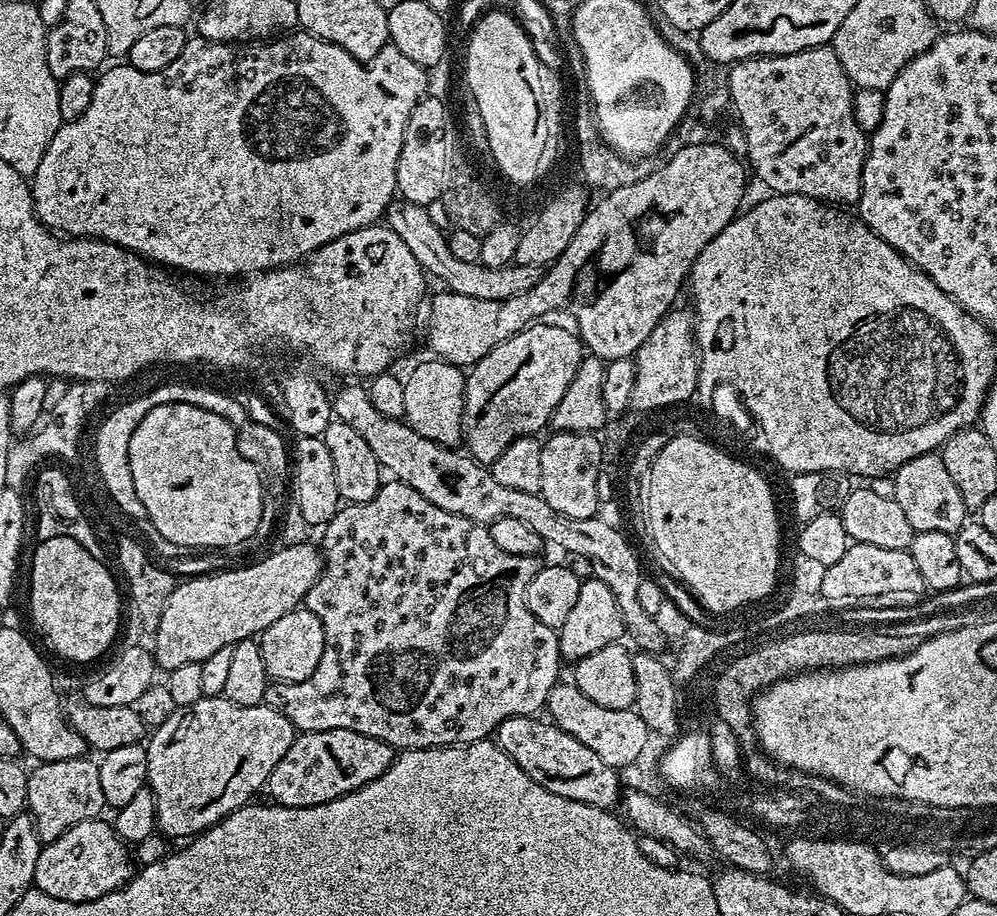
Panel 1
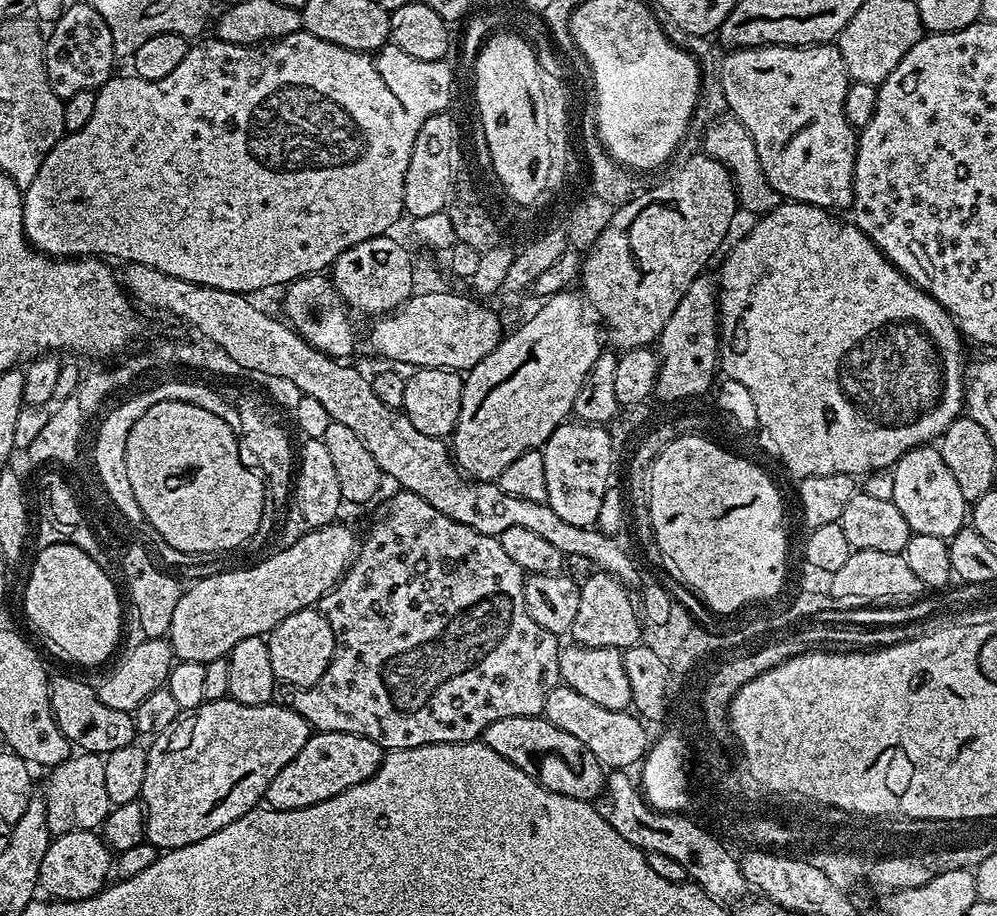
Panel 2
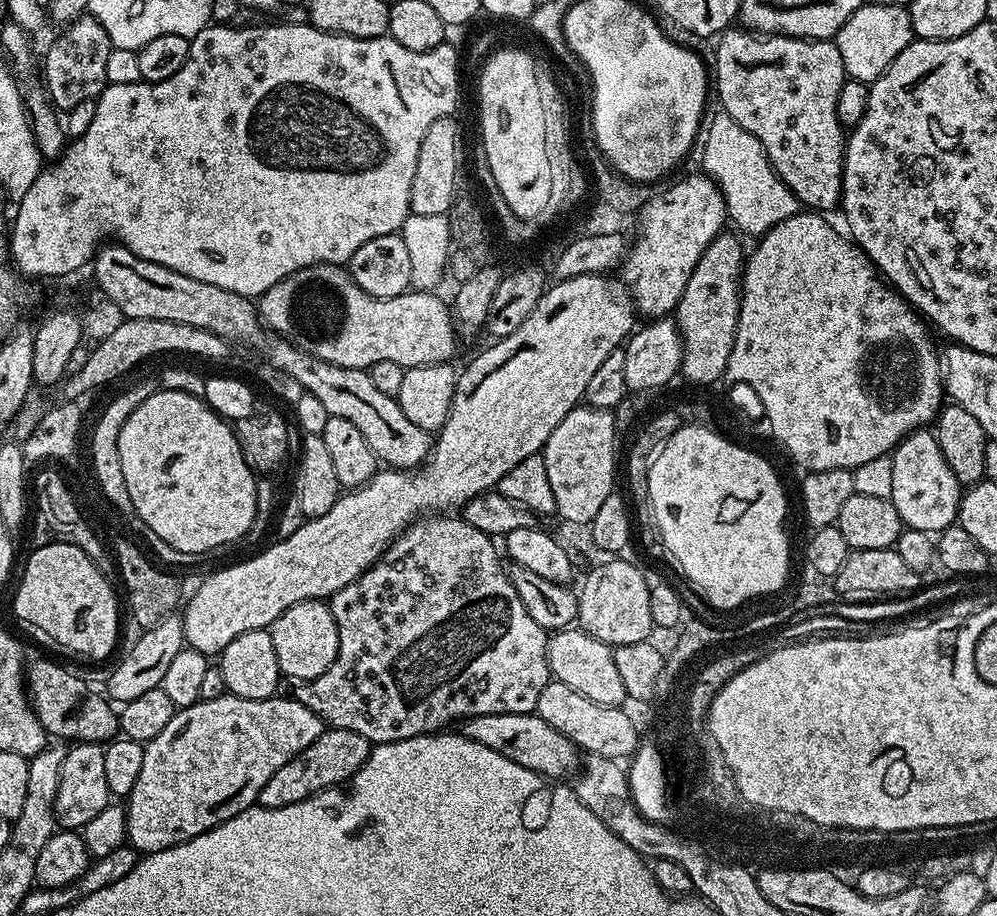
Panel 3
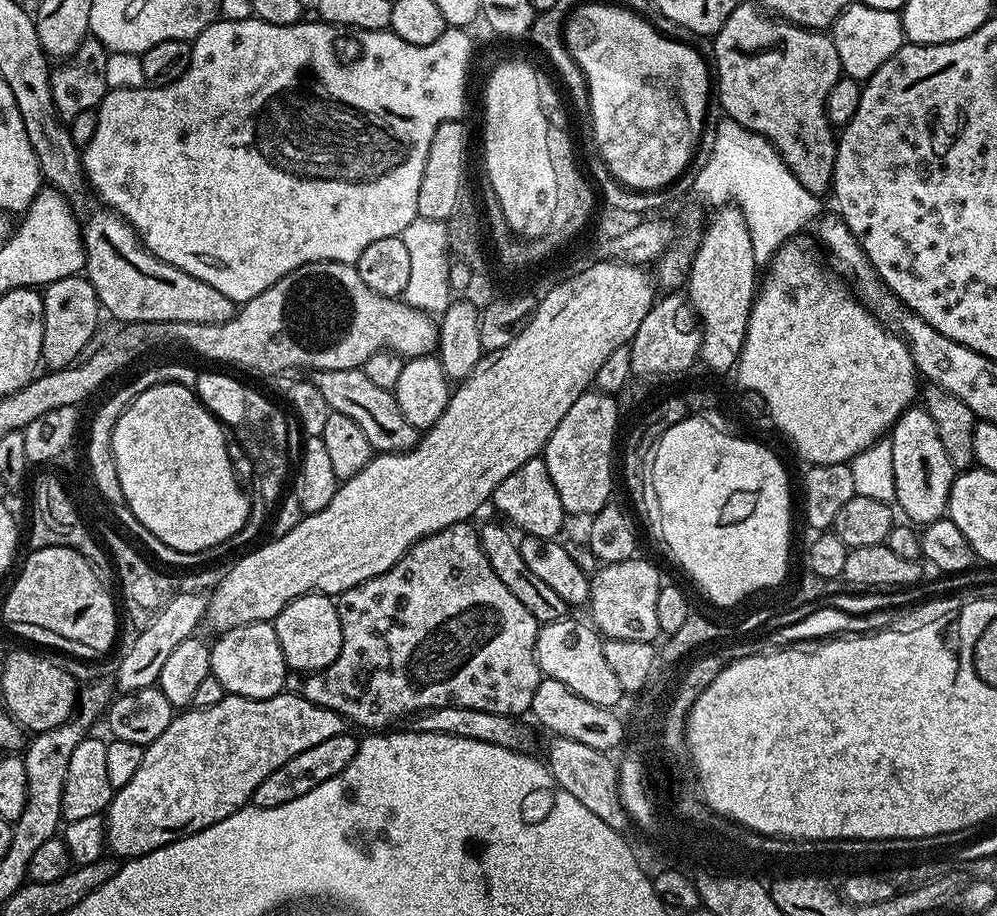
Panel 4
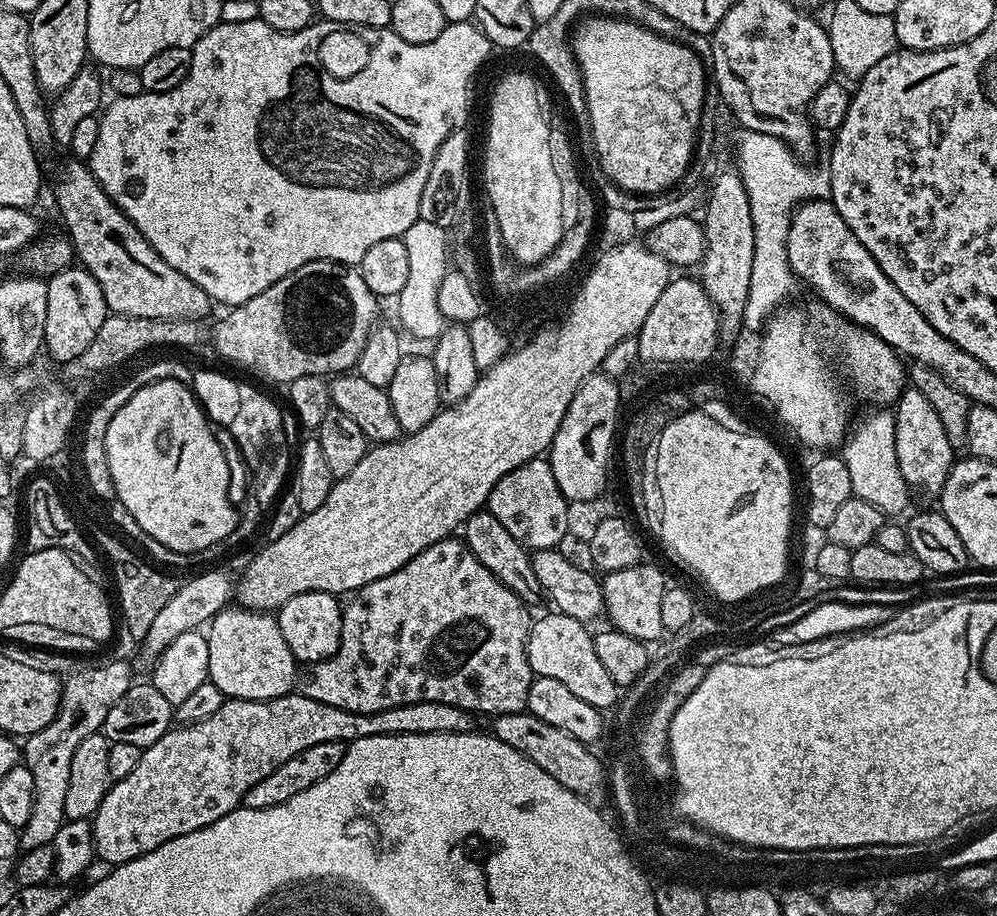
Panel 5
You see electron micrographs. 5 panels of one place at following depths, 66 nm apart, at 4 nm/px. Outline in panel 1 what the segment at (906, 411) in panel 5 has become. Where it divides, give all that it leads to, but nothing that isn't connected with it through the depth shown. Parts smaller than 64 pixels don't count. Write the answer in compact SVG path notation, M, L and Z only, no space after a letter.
M927 452L906 462L894 473L896 482L895 499L902 506L910 526L915 532L938 530L942 534L955 534L966 523L964 499L954 486L942 458L936 452Z

